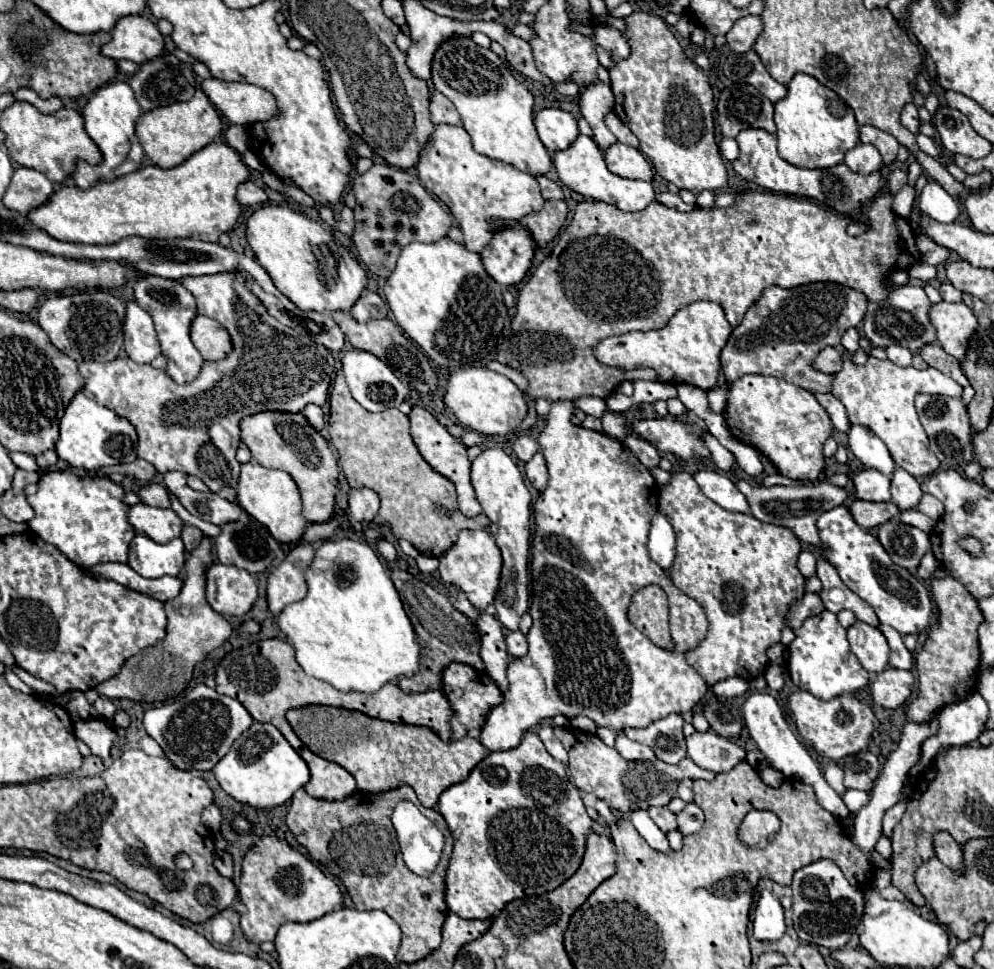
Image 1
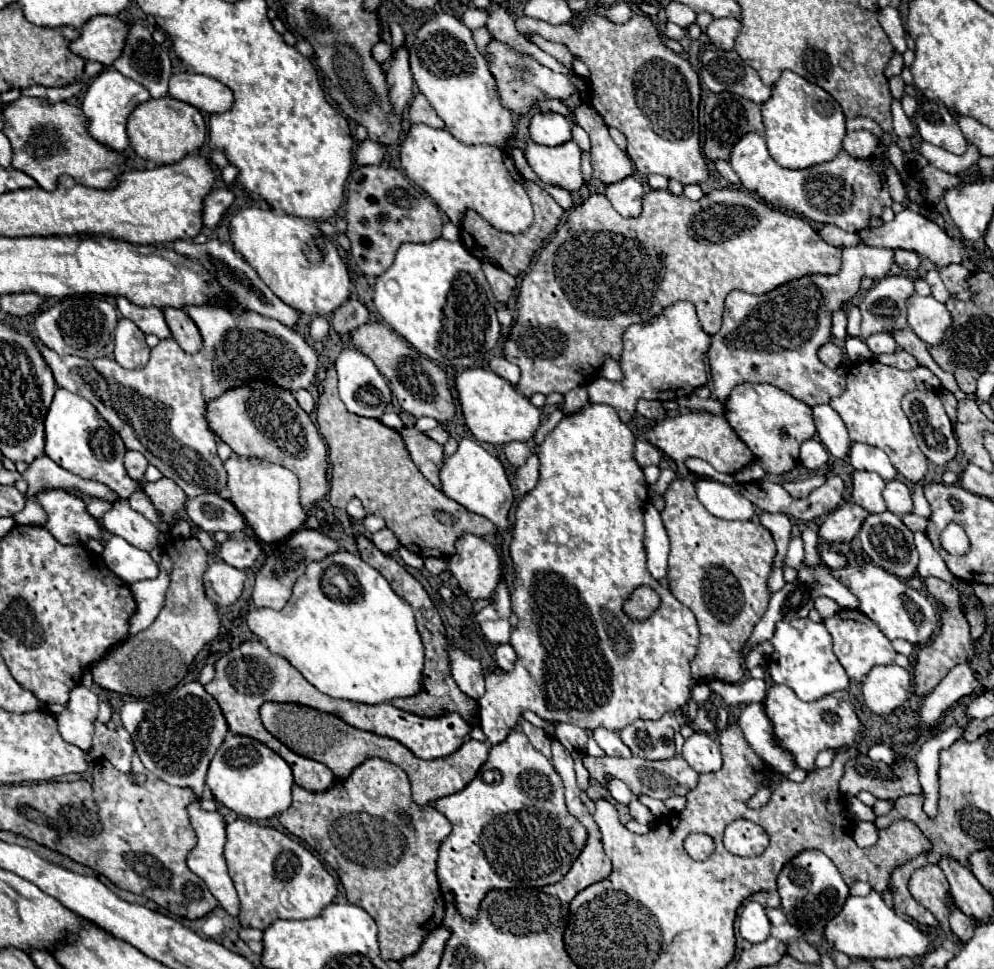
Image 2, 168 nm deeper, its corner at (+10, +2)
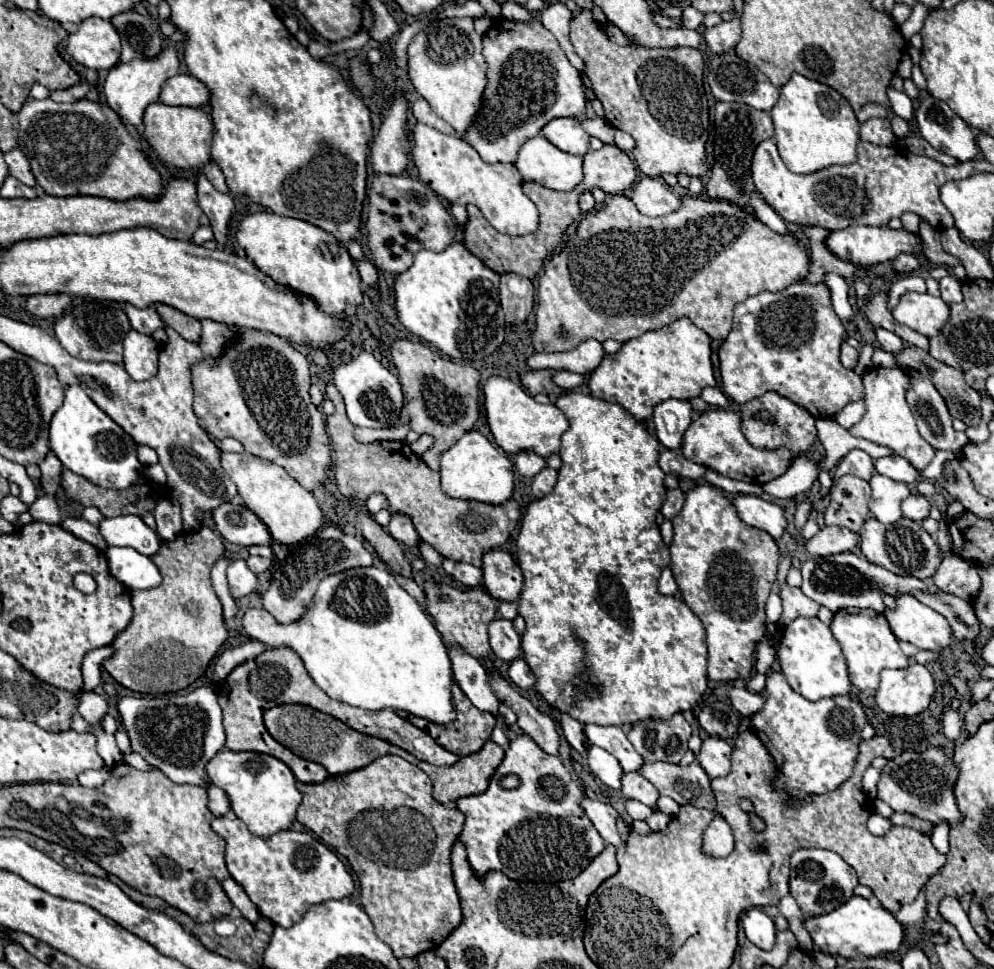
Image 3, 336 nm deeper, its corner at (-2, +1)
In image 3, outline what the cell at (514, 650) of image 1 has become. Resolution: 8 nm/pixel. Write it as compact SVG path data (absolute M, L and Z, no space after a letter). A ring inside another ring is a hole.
M519 657L509 665L509 679L519 687L519 689L531 689L535 685L535 675L529 669L529 665Z

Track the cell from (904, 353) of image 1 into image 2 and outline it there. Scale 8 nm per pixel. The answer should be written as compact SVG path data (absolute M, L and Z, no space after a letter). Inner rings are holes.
M875 334L867 338L867 346L873 350L875 356L879 354L893 354L897 350L897 342L891 334Z

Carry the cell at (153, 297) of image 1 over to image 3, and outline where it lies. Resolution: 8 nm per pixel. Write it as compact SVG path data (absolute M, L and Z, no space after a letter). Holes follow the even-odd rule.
M125 305L125 313L131 321L131 327L139 333L145 333L145 335L151 335L155 329L163 327L163 321L161 317L157 315L155 307L147 307L147 309L137 309L133 305Z

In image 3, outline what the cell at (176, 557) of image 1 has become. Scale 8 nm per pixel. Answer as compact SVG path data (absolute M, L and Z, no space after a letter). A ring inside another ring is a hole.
M109 547L105 551L109 573L127 589L151 589L159 585L161 575L149 557L127 547Z

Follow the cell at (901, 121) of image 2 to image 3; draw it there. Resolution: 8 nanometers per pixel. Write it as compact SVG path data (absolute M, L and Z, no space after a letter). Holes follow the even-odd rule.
M891 87L887 89L887 95L889 95L889 101L891 101L893 113L903 117L905 121L909 121L913 117L913 103L911 103L911 99L903 91L895 91Z

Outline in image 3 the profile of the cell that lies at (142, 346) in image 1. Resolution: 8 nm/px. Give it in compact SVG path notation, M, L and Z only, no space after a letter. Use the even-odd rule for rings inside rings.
M129 331L123 339L123 355L125 355L125 371L135 381L145 381L155 375L157 369L157 355L159 345L153 341L153 337L143 335L139 331Z

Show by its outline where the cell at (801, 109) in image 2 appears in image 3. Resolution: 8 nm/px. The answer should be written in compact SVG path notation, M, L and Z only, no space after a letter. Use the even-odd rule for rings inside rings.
M799 73L781 87L777 105L771 109L775 125L775 143L785 167L793 173L805 175L831 165L849 165L857 161L859 121L849 101L835 89L811 81Z

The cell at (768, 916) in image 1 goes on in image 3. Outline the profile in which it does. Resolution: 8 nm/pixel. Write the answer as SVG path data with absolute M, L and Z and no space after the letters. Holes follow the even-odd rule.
M749 909L741 917L741 923L743 923L747 939L753 945L757 945L759 949L765 949L765 951L769 951L773 947L777 929L769 915L765 915L761 909Z

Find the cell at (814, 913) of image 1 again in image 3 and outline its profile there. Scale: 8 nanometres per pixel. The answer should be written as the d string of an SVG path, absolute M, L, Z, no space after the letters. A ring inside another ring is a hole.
M799 849L791 855L791 895L799 903L799 907L807 913L807 917L829 913L831 909L837 909L853 895L853 889L857 885L855 869L849 867L837 853L827 849Z

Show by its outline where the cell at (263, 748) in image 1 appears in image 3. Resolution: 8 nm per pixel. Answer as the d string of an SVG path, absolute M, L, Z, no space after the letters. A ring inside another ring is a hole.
M221 749L205 769L211 783L229 795L235 815L253 835L267 839L293 825L301 793L295 787L295 775L283 765L283 761L263 753L231 753L229 749Z

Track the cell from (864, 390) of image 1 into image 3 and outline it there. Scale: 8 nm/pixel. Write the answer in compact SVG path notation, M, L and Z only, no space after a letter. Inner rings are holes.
M873 367L869 373L865 373L863 375L863 385L865 385L867 411L865 411L863 419L849 429L849 433L855 435L855 437L873 441L877 445L885 445L885 447L895 449L901 457L905 457L919 471L923 471L931 463L931 459L935 455L935 449L919 435L915 417L913 417L909 405L905 403L903 393L909 385L907 377L909 375L899 367Z

